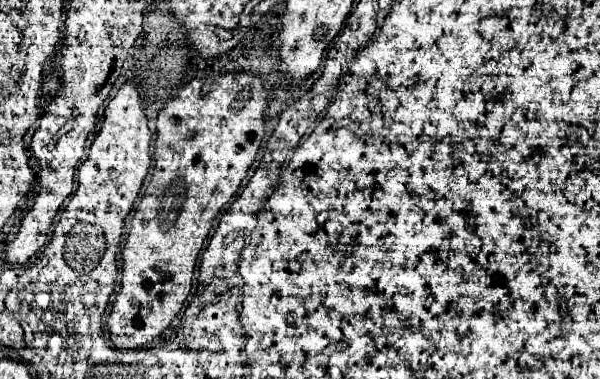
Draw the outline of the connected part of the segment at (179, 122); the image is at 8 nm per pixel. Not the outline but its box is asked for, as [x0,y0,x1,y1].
[106,72,268,350]

